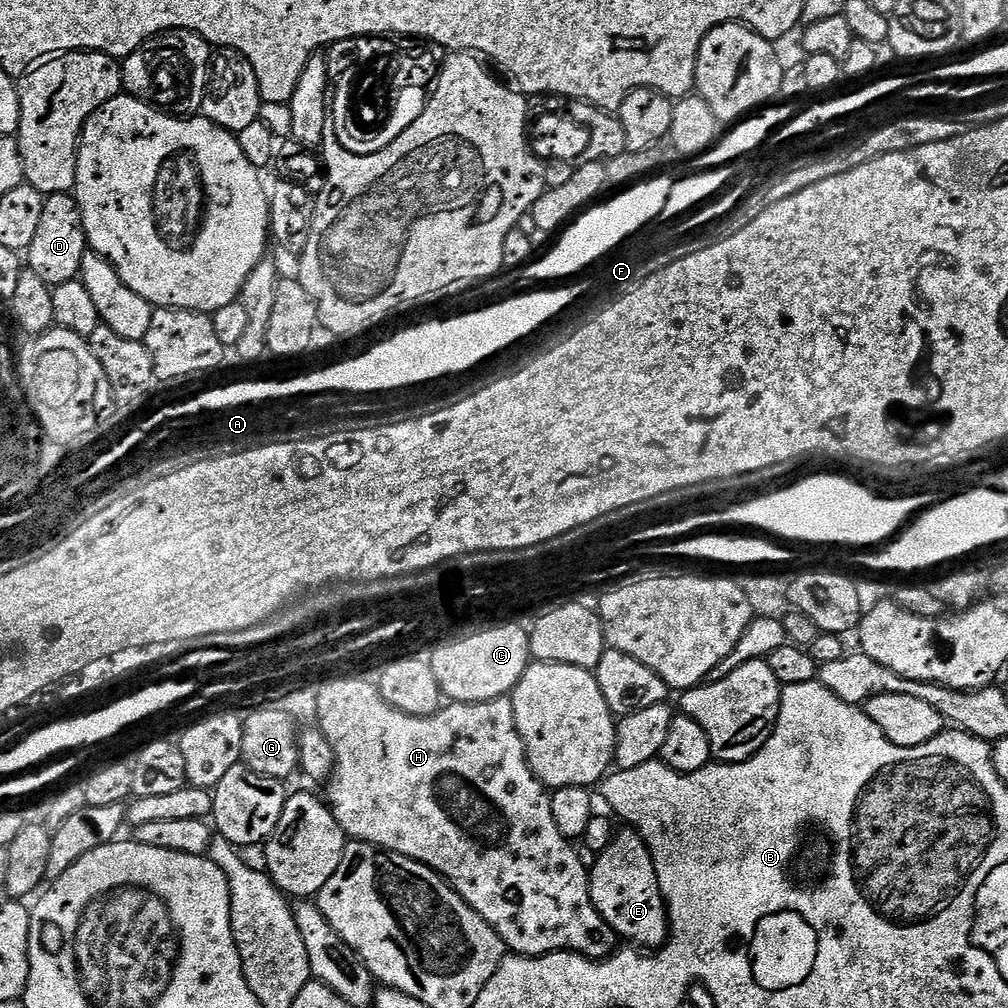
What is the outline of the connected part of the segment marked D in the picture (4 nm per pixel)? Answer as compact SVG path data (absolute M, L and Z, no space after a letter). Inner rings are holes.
M63 192L47 197L42 206L42 222L34 234L26 253L27 267L38 274L49 286L77 279L82 266L82 258L88 248L88 238L84 234L84 223L75 195Z

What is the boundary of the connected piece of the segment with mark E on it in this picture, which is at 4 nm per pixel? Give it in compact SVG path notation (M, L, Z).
M631 826L625 829L625 832L617 831L595 857L596 865L591 865L588 877L590 894L594 906L617 937L625 936L629 945L644 950L659 950L667 944L670 935L668 904L660 889L651 847L637 829Z

